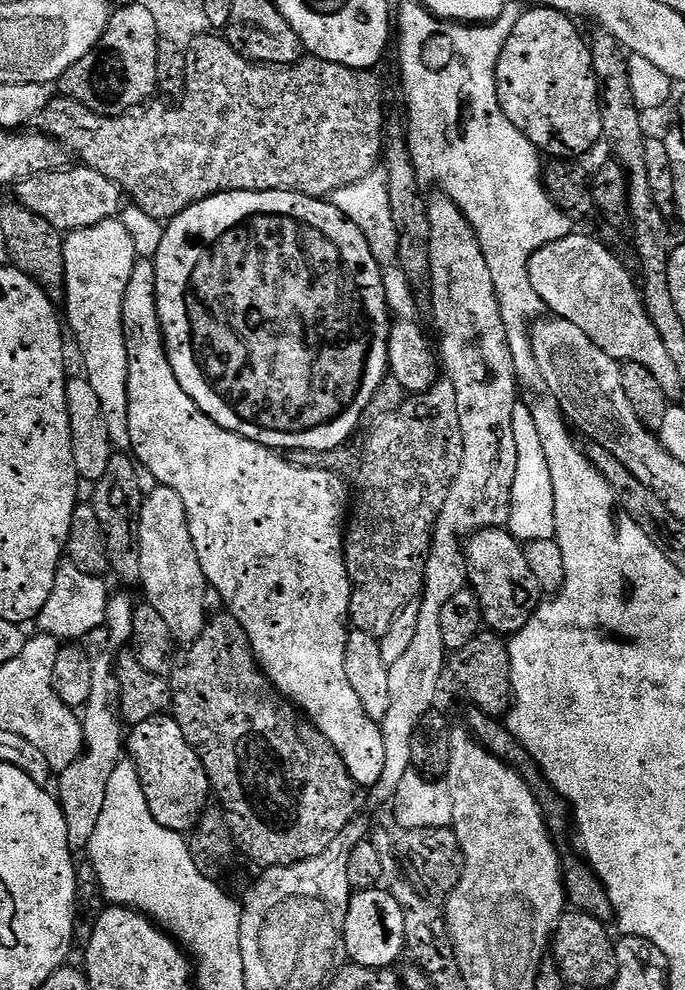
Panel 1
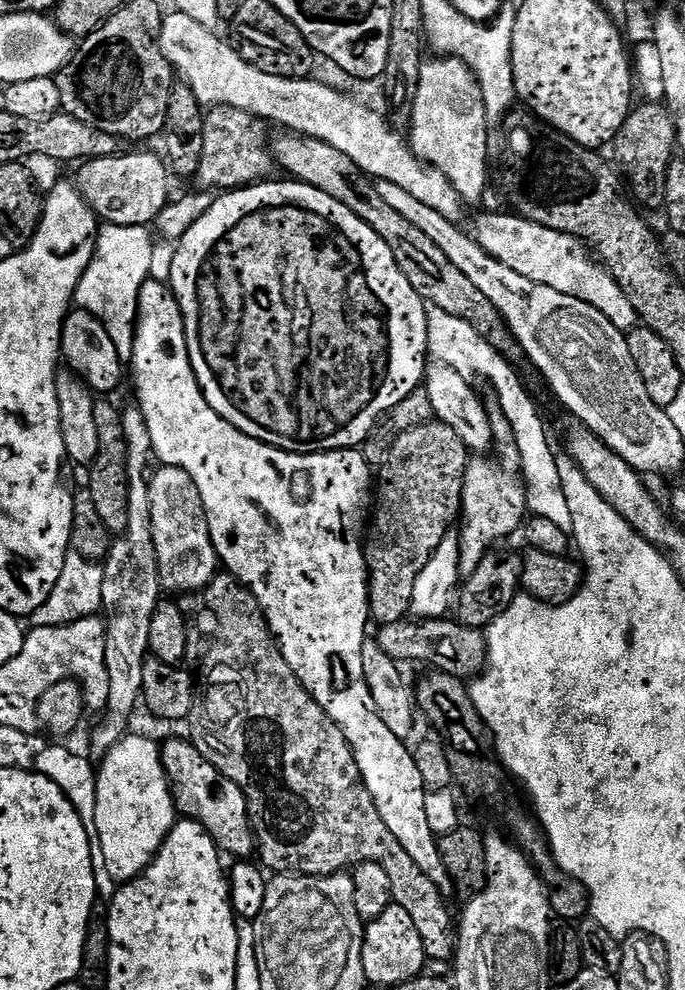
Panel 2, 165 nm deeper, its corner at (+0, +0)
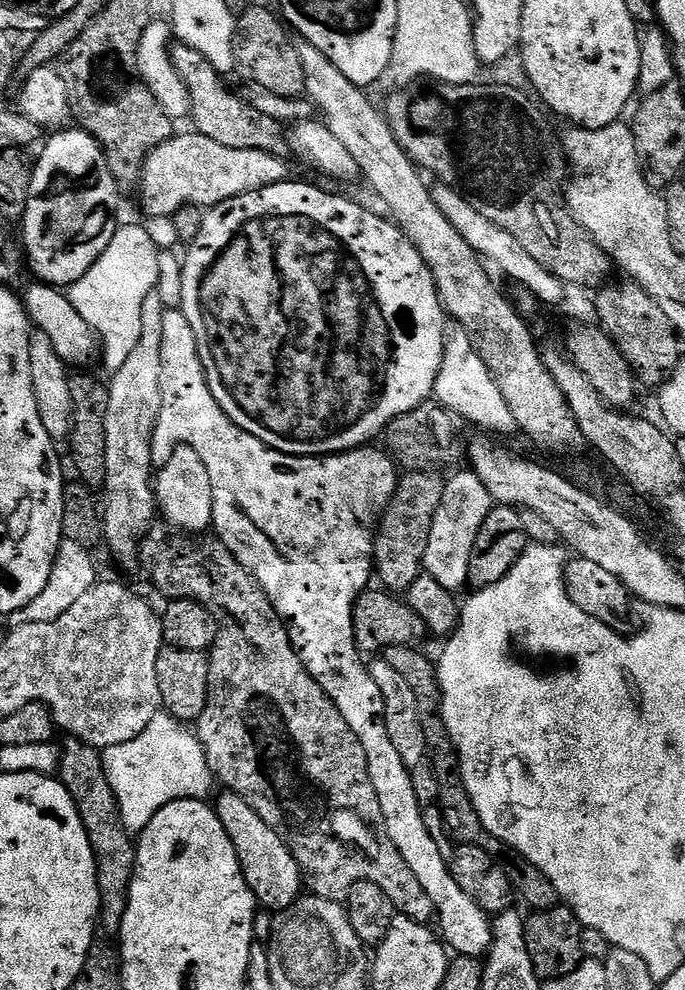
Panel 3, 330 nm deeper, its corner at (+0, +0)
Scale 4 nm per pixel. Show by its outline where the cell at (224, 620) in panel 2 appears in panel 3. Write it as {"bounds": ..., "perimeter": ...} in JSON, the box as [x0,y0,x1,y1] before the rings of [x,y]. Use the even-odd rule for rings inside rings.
{"bounds":[139,522,434,924],"perimeter":[[[164,522],[153,523],[139,541],[139,567],[144,572],[145,570],[148,571],[153,586],[162,595],[168,596],[169,601],[196,600],[209,612],[216,623],[216,640],[207,653],[208,705],[198,721],[198,727],[200,727],[198,739],[200,745],[204,747],[204,753],[208,759],[208,768],[212,771],[213,777],[219,783],[221,780],[227,791],[238,794],[238,798],[245,800],[250,805],[250,810],[254,810],[258,814],[258,818],[262,818],[262,822],[266,822],[266,826],[270,826],[270,830],[274,830],[274,834],[278,834],[278,838],[282,838],[282,842],[286,842],[290,854],[296,859],[300,871],[304,874],[306,888],[311,895],[331,900],[347,893],[348,887],[354,882],[359,880],[374,882],[374,886],[382,886],[386,898],[390,898],[390,902],[399,915],[408,916],[420,924],[428,924],[434,916],[432,903],[430,898],[426,898],[426,890],[422,890],[422,886],[418,882],[417,876],[410,870],[410,866],[406,866],[406,858],[402,858],[402,854],[398,854],[394,842],[390,842],[388,831],[384,828],[382,806],[378,802],[374,782],[370,782],[366,750],[362,750],[362,742],[358,742],[354,730],[350,730],[350,726],[346,726],[346,718],[342,718],[338,706],[334,706],[334,702],[324,693],[322,686],[318,686],[316,679],[306,670],[304,663],[300,661],[300,655],[297,654],[290,642],[288,630],[285,628],[283,620],[272,608],[268,596],[260,589],[259,582],[239,564],[234,558],[234,554],[230,554],[227,546],[215,535],[177,532],[175,528]]]}

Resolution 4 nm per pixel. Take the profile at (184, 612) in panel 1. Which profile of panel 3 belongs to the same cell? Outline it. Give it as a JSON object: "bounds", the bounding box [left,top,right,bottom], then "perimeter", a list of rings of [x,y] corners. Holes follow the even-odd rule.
{"bounds":[154,444,214,533],"perimeter":[[[177,444],[174,454],[167,456],[163,463],[154,476],[155,501],[159,515],[177,532],[207,533],[212,528],[214,494],[210,486],[210,474],[206,471],[202,458],[198,458],[198,453],[189,444]]]}

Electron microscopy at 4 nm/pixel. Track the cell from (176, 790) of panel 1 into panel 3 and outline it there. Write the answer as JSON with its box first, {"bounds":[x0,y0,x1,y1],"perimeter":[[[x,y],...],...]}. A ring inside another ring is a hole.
{"bounds":[214,790,306,914],"perimeter":[[[227,790],[221,793],[214,800],[216,816],[222,822],[230,842],[234,842],[234,850],[242,866],[242,878],[246,878],[246,886],[250,886],[257,905],[272,914],[291,908],[294,901],[300,899],[306,881],[286,842],[282,842],[282,838],[278,838],[278,834],[274,834],[274,830],[270,830],[270,826],[266,826],[254,810],[250,810],[250,805],[238,798],[238,794]]]}

